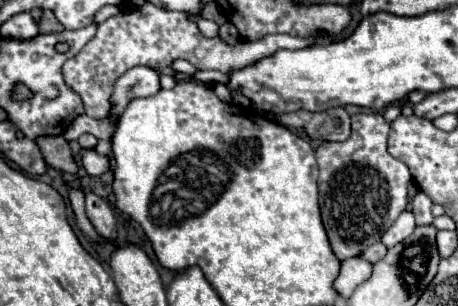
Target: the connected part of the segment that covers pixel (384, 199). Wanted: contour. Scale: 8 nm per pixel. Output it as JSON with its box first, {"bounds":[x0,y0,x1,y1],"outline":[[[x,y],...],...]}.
{"bounds":[316,118,412,260],"outline":[[[382,118],[382,132],[372,134],[350,134],[344,142],[322,142],[316,148],[316,160],[320,168],[320,212],[322,212],[322,224],[326,228],[332,252],[338,260],[346,260],[352,256],[360,256],[368,246],[378,242],[382,234],[392,226],[392,222],[398,218],[402,210],[406,210],[408,204],[408,184],[412,180],[412,174],[408,166],[386,150],[388,140],[388,122]]]}

